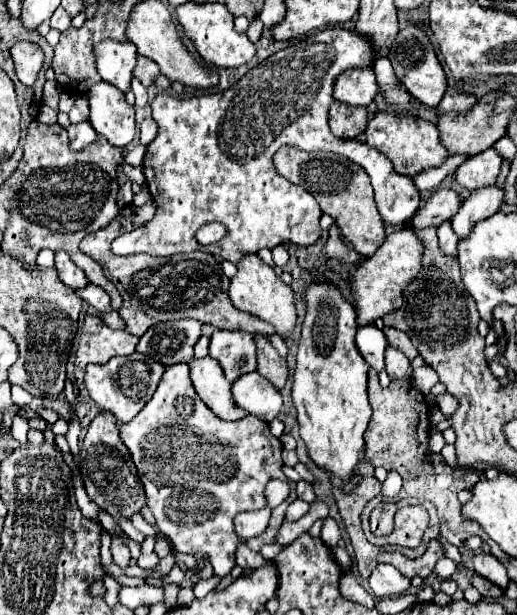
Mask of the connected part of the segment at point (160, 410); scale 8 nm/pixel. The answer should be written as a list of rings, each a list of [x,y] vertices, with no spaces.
[[[173,364],[165,370],[159,388],[155,390],[153,398],[147,402],[147,406],[127,424],[121,426],[121,440],[131,452],[131,458],[137,466],[139,478],[145,486],[147,494],[147,506],[151,508],[155,516],[157,530],[173,544],[177,552],[185,554],[209,554],[211,566],[215,570],[215,576],[225,578],[231,574],[235,566],[235,552],[239,546],[239,536],[235,532],[233,518],[239,512],[253,512],[267,506],[265,498],[265,486],[269,480],[283,480],[291,486],[289,498],[273,508],[271,522],[267,530],[259,536],[253,536],[247,540],[247,546],[253,552],[259,552],[265,544],[273,544],[277,540],[279,528],[285,520],[287,506],[297,498],[295,484],[289,482],[289,478],[283,474],[283,460],[281,460],[281,442],[273,438],[269,432],[267,422],[263,422],[257,416],[245,416],[237,422],[231,422],[227,430],[223,430],[225,422],[197,398],[197,392],[193,390],[191,378],[189,378],[189,366],[187,364]]]

